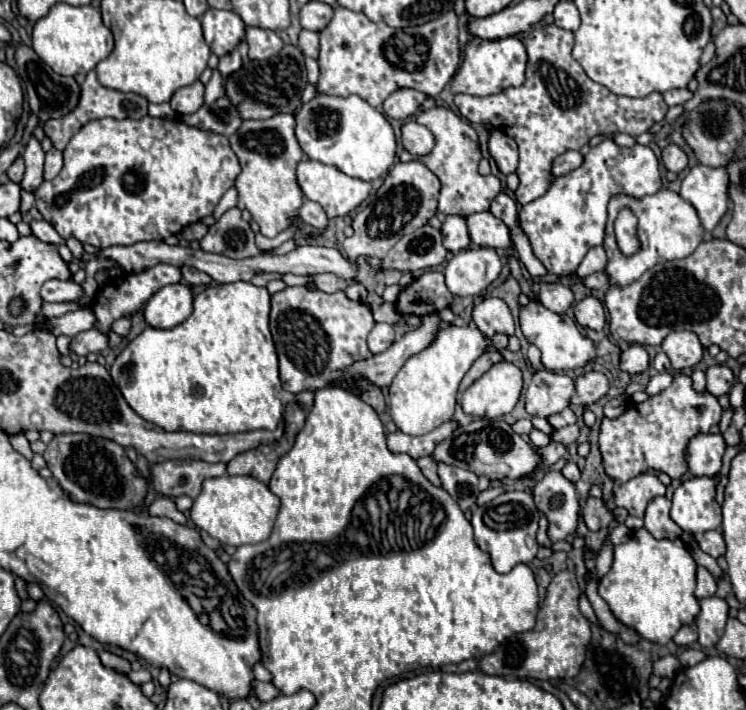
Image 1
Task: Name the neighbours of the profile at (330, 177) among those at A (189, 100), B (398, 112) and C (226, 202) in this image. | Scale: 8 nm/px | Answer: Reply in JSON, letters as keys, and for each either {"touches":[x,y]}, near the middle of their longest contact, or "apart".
{"A":"apart","B":"apart","C":"apart"}

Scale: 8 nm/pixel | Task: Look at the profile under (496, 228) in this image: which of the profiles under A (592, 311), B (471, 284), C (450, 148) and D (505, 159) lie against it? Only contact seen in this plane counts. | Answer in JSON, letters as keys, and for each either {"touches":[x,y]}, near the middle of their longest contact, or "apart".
{"A":"apart","B":{"touches":[487,246]},"C":{"touches":[476,212]},"D":"apart"}

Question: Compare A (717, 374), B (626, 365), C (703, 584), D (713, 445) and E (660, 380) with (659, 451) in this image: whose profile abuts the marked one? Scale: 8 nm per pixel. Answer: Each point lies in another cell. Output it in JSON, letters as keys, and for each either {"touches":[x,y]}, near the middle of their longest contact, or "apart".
{"A":{"touches":[711,393]},"B":"apart","C":"apart","D":{"touches":[686,448]},"E":{"touches":[666,388]}}

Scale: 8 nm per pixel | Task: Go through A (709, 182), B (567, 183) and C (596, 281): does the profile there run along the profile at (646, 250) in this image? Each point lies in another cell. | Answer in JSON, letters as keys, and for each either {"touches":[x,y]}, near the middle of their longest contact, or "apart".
{"A":{"touches":[695,210]},"B":{"touches":[626,195]},"C":{"touches":[607,278]}}

